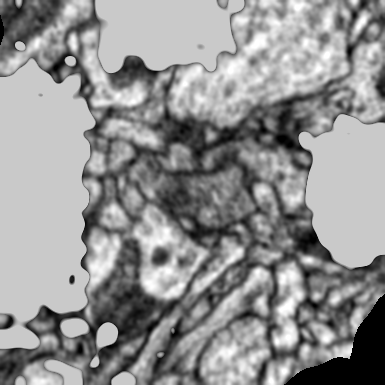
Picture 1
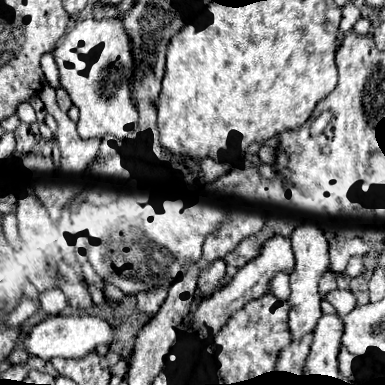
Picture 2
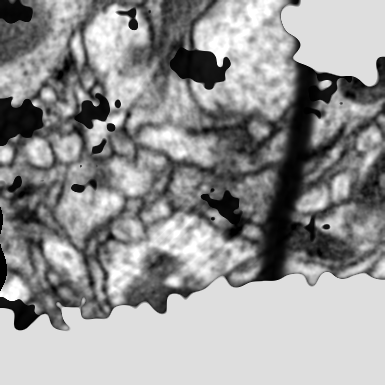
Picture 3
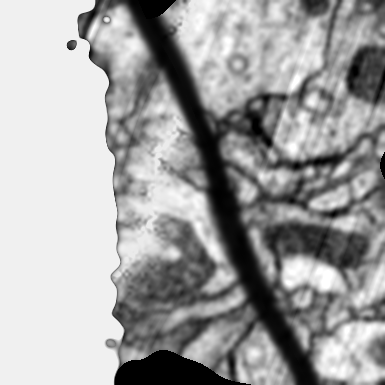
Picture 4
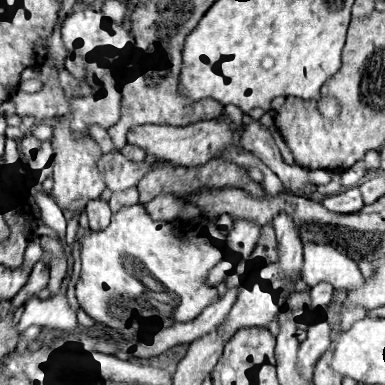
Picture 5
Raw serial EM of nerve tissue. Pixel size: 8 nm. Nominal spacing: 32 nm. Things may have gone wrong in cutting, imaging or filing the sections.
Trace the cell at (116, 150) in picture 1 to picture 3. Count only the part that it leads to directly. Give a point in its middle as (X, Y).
(158, 164)

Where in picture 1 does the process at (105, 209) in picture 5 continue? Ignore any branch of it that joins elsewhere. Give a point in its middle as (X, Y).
(114, 218)

